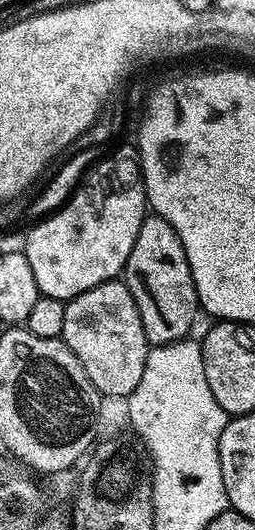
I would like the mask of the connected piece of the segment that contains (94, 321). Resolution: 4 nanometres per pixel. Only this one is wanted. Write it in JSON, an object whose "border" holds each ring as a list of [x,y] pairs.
{"border":[[[102,282],[97,288],[89,288],[89,292],[70,299],[65,308],[62,339],[73,356],[77,356],[81,368],[85,368],[85,376],[89,376],[100,395],[123,400],[137,388],[141,372],[145,372],[149,343],[141,324],[141,312],[137,312],[133,292],[129,292],[126,282]]]}

